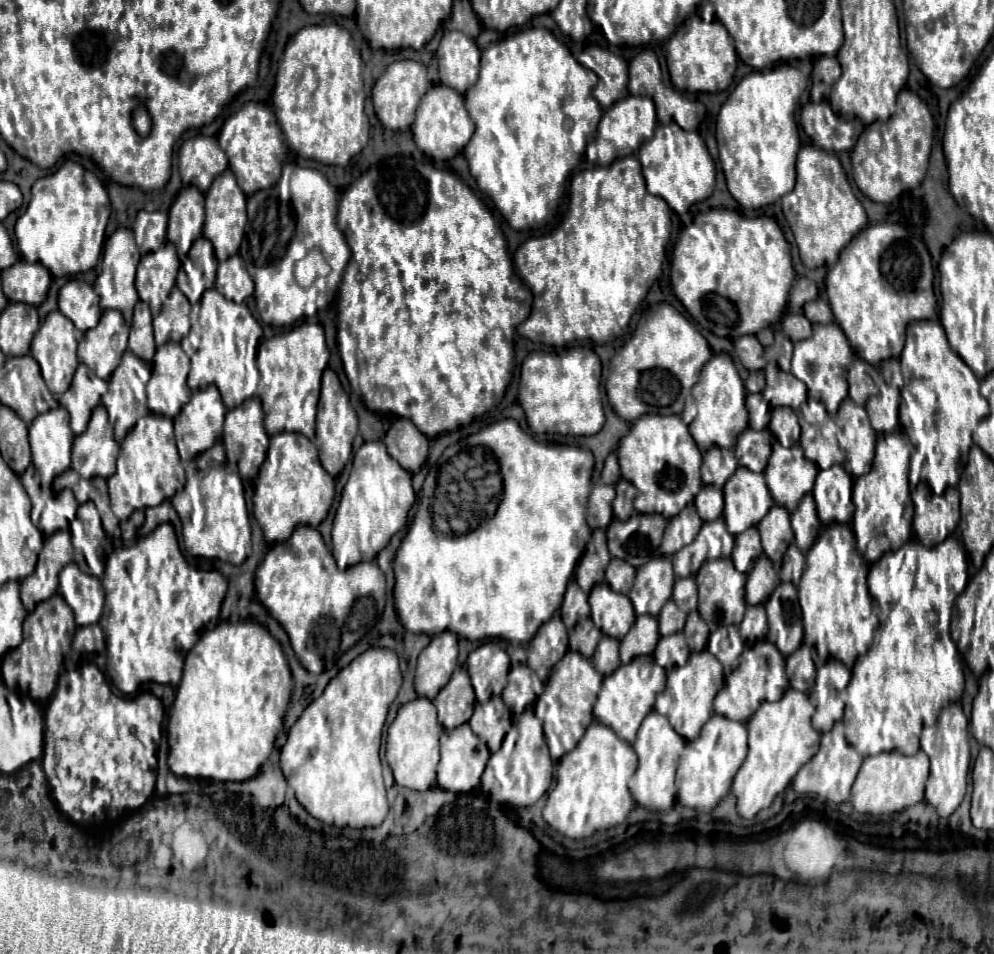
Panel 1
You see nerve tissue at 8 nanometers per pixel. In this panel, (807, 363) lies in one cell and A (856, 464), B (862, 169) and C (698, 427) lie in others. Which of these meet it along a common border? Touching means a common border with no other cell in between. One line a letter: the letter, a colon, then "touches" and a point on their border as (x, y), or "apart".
A: touches (839, 406)
B: apart
C: apart

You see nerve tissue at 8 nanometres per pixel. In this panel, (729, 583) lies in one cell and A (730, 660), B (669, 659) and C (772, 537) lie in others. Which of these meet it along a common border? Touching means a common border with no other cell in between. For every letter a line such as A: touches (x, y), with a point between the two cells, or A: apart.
A: touches (724, 627)
B: apart
C: apart

